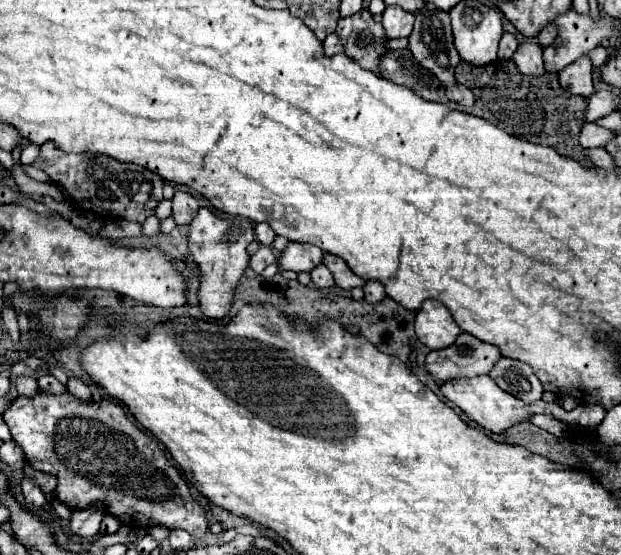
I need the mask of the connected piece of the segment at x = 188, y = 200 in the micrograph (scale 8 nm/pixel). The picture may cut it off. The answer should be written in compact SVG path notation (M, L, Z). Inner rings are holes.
M176 191L172 199L172 215L178 225L188 225L196 217L198 209L200 209L200 203L194 195L186 191Z

